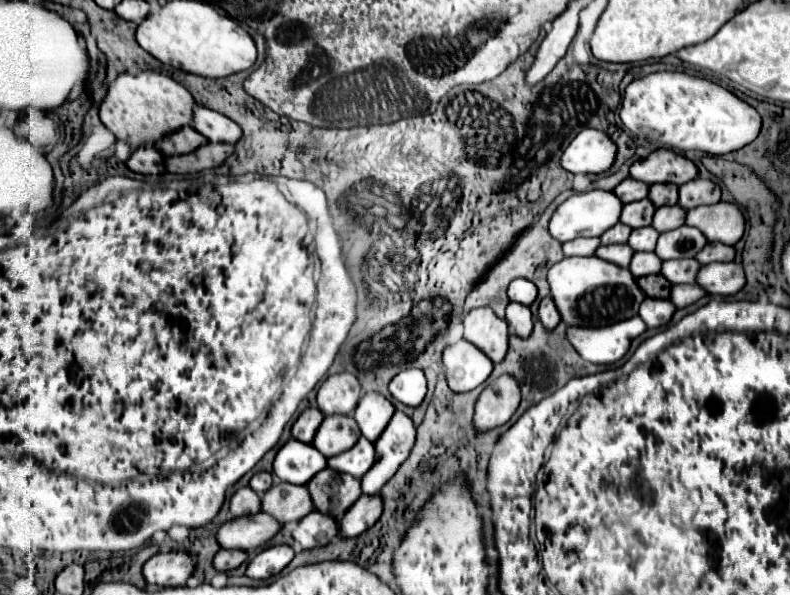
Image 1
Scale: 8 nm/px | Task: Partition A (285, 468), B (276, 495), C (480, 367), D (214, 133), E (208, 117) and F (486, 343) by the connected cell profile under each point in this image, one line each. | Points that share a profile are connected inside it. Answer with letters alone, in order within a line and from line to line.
A
B
C
D E
F

